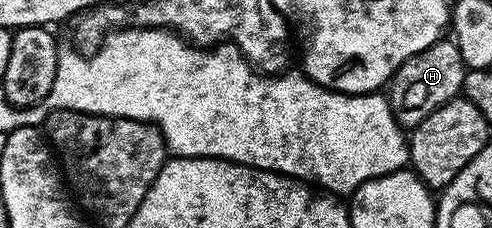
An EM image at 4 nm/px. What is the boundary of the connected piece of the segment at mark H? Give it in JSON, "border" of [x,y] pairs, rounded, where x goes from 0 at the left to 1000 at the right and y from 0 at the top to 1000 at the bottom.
{"border":[[[896,175],[874,193],[858,228],[833,246],[813,294],[805,303],[805,329],[785,382],[785,425],[809,544],[823,575],[846,566],[874,491],[898,474],[915,434],[929,425],[943,390],[943,329],[947,294],[931,206],[919,175]]]}

